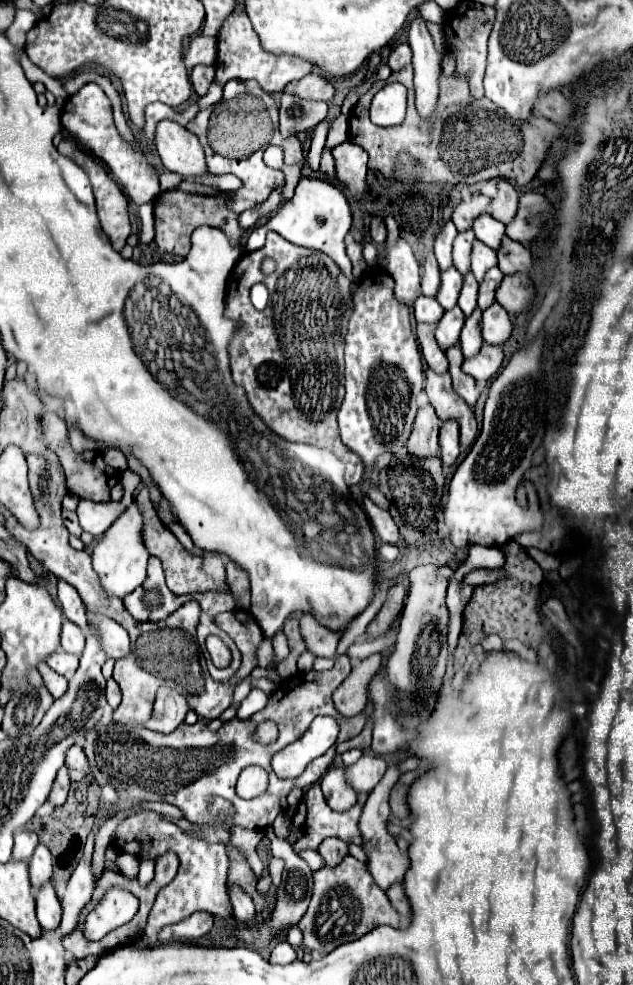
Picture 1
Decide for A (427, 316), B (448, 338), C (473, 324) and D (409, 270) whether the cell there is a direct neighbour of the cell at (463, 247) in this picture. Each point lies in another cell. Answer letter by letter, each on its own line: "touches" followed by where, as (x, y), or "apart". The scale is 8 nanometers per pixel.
A: apart
B: apart
C: apart
D: apart

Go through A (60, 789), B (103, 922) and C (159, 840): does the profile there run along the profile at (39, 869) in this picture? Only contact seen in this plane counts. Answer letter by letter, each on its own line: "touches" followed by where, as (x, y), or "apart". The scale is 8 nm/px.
A: apart
B: apart
C: apart

